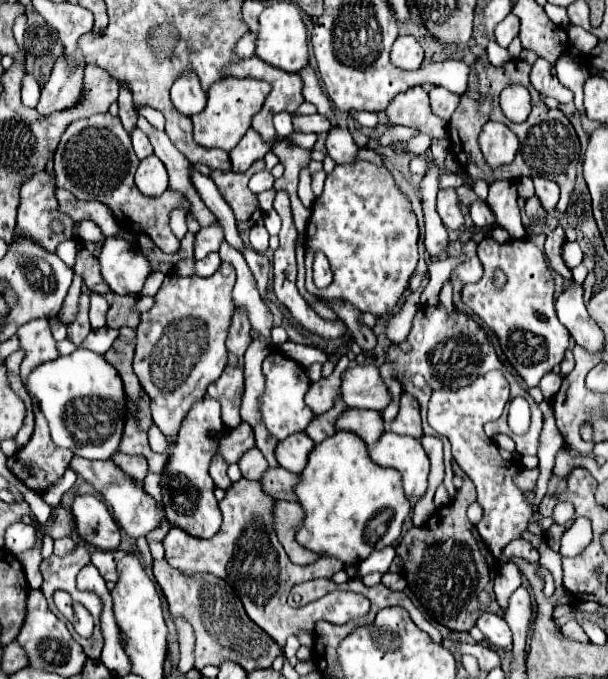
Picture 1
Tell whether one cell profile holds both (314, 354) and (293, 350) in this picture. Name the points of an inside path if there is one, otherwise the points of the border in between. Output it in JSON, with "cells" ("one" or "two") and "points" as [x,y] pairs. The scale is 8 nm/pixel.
{"cells":"one","points":[[304,354]]}

